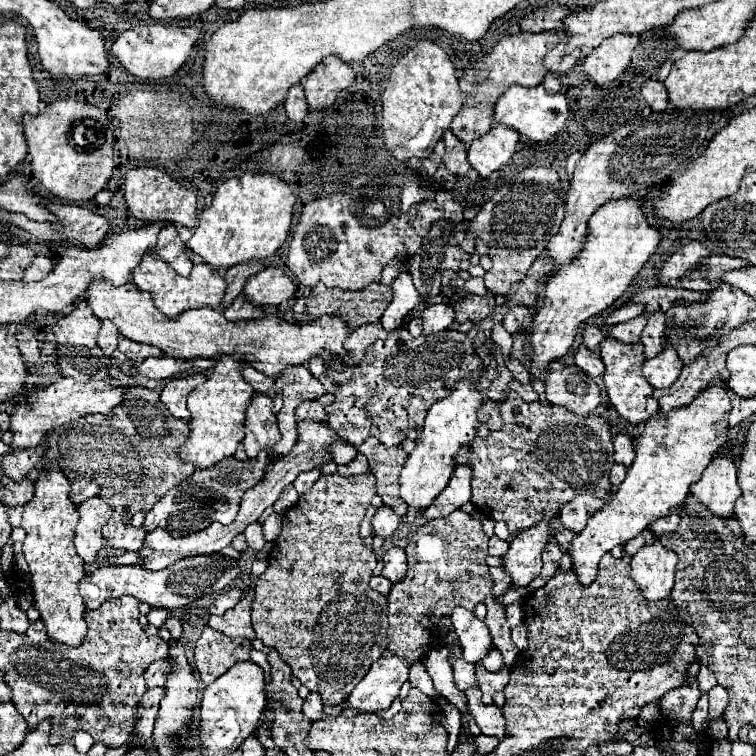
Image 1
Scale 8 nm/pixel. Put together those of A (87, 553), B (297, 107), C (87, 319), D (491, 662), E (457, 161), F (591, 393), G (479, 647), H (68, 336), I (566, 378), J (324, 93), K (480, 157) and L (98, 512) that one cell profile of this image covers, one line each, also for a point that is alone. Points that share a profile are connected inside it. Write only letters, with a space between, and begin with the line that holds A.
A L
B
C H
D
E
F I
G
J
K

